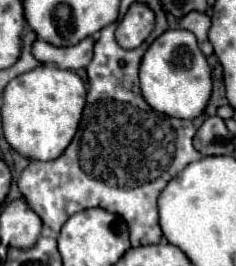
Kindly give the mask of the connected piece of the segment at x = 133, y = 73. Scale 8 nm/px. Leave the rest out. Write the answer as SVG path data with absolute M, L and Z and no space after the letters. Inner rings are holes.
M117 21L107 25L103 31L99 31L97 43L95 43L95 55L91 63L87 65L87 105L83 109L83 119L79 125L79 131L73 139L73 143L65 149L65 153L55 161L29 161L29 165L23 169L17 185L23 193L27 205L41 217L41 221L53 229L55 233L63 227L69 215L89 209L89 207L101 207L109 213L117 213L125 219L129 233L131 233L131 247L151 245L159 243L163 239L159 219L157 219L157 197L161 189L189 163L199 161L201 153L193 147L193 135L195 127L191 121L173 119L169 115L157 113L149 107L149 103L143 99L137 83L137 69L141 63L143 53L147 51L151 41L145 41L137 49L123 49L117 45L113 33L115 33ZM119 61L127 61L125 67L119 67Z

